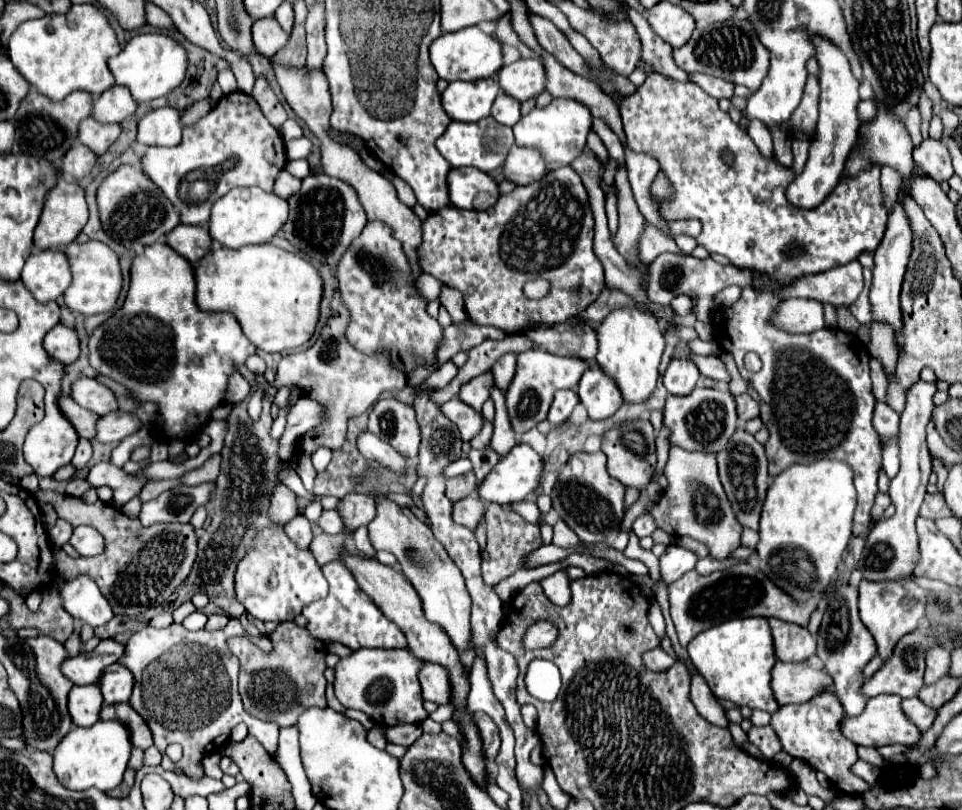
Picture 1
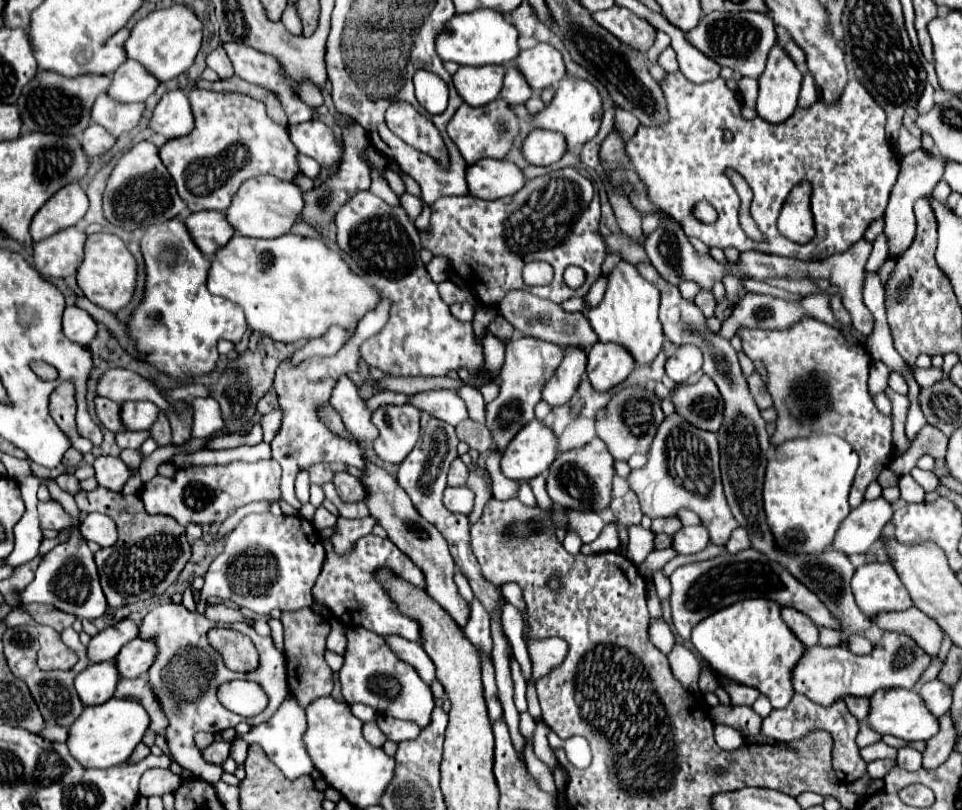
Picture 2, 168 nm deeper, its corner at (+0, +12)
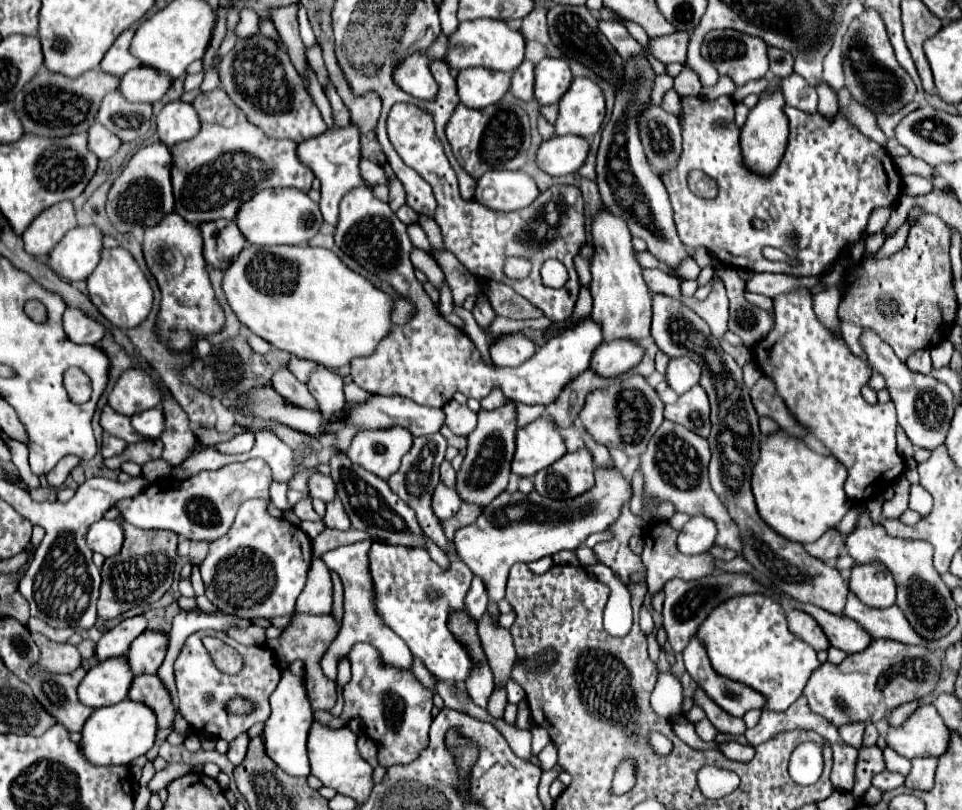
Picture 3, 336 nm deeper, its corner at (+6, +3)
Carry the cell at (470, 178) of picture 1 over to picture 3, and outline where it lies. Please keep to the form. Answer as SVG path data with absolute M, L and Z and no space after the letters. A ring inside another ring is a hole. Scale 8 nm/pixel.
M487 172L477 180L475 200L491 210L511 212L529 206L539 196L539 190L531 176L525 172Z

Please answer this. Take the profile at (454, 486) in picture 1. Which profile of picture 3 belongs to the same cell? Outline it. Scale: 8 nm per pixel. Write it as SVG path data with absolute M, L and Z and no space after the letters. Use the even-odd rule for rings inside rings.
M445 460L443 464L441 464L441 482L445 484L445 486L449 486L449 488L453 488L455 486L455 470L453 470L453 466Z

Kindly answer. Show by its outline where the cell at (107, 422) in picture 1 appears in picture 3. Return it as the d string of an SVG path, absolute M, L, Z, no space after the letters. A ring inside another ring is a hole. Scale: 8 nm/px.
M157 406L157 408L151 408L151 410L143 410L135 416L131 416L131 426L143 436L143 438L159 438L165 424L163 424L163 410Z

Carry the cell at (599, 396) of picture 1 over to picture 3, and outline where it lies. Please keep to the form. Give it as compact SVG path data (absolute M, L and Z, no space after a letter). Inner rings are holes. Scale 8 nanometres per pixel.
M613 340L613 342L603 342L599 348L593 352L591 358L591 370L597 376L603 378L617 378L631 368L635 368L641 358L643 358L645 348L631 342L631 340Z

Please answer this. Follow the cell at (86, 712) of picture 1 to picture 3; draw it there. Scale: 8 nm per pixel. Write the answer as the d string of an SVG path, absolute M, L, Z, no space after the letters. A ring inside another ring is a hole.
M111 658L95 664L77 688L77 696L89 708L113 706L127 698L133 674L127 658Z

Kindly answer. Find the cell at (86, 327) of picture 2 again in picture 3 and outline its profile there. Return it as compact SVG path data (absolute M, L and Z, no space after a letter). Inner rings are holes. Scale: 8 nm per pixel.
M67 308L63 314L63 328L67 338L75 344L99 344L105 336L105 326L79 312L77 308Z

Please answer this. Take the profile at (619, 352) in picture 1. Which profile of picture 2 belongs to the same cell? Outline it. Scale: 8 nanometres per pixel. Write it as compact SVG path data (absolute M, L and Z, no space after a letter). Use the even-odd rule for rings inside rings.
M619 261L613 271L607 275L607 291L599 307L587 313L587 319L603 343L621 343L627 347L637 361L637 365L649 363L661 351L665 341L661 321L657 317L659 311L659 291L655 285L645 281L637 267L627 261Z

